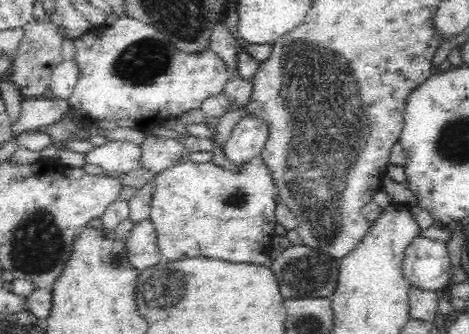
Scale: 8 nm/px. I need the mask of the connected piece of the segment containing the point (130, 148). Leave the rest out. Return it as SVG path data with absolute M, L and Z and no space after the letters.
M114 140L93 147L84 154L84 161L99 166L106 172L123 174L141 167L141 154L139 144Z

